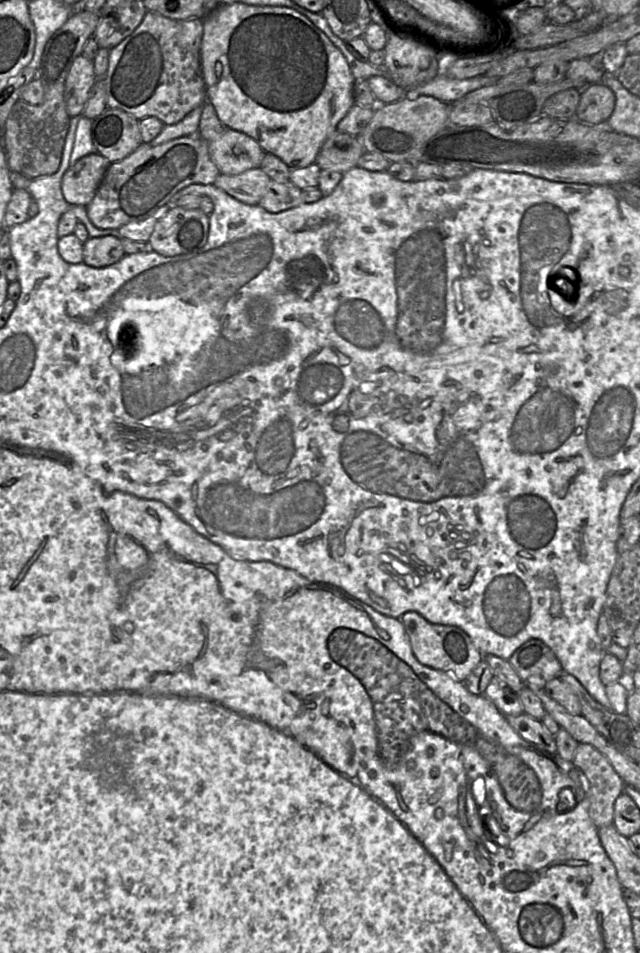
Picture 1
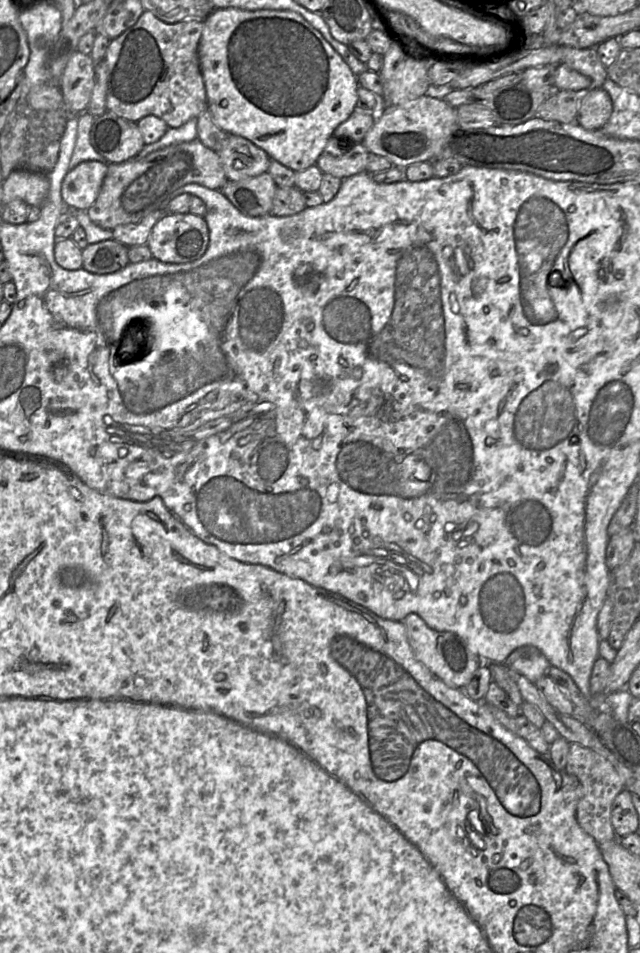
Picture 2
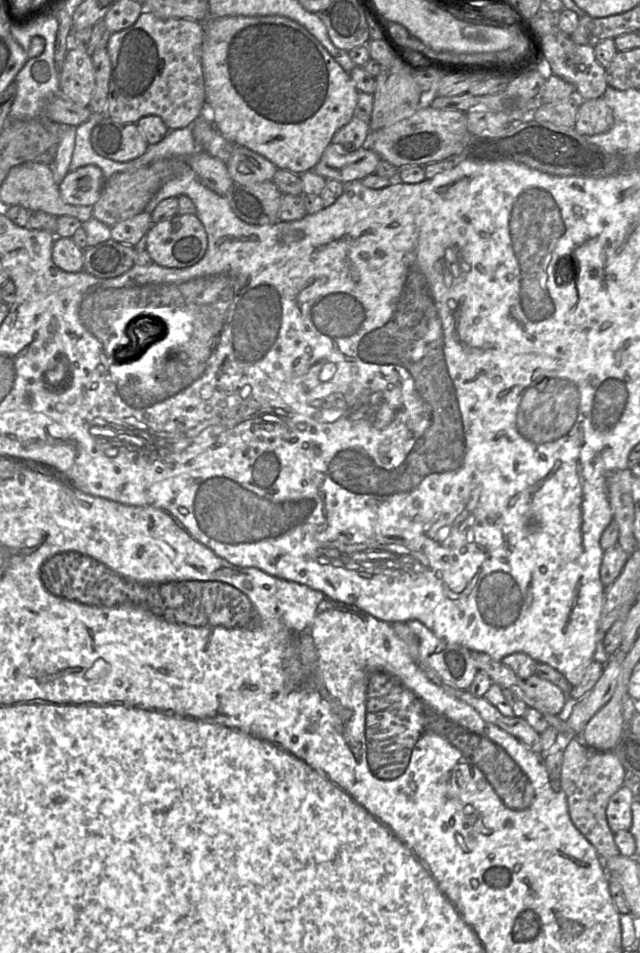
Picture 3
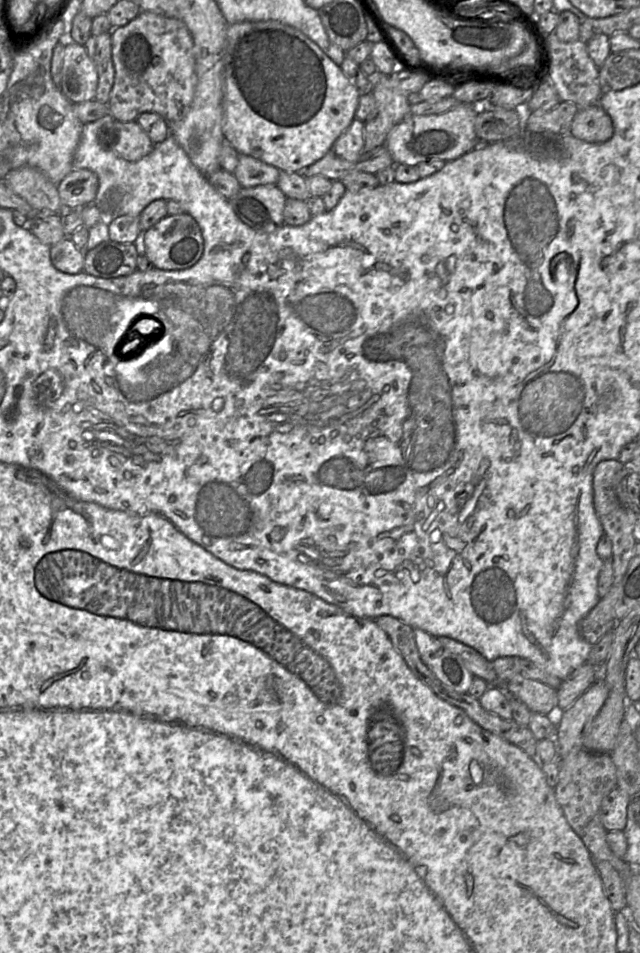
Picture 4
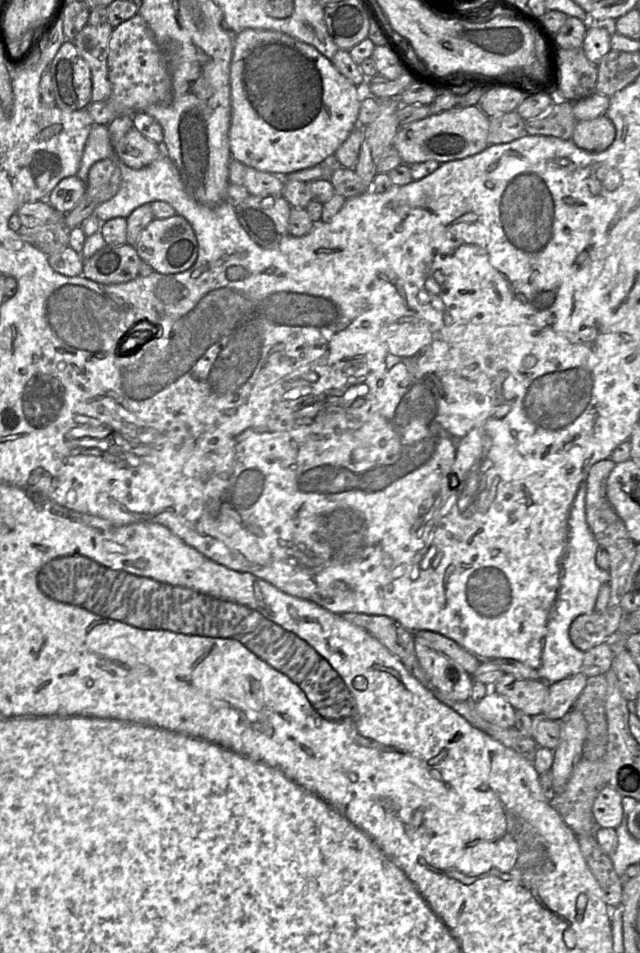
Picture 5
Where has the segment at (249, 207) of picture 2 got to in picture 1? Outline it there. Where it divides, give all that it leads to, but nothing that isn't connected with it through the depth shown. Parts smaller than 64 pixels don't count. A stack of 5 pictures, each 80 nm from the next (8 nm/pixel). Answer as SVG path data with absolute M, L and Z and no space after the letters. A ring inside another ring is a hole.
M260 168L249 169L238 175L219 174L213 185L247 205L259 205L270 178Z

